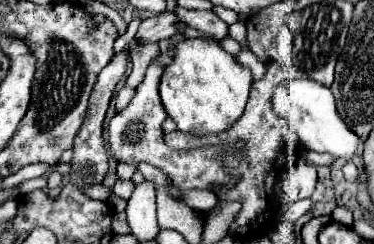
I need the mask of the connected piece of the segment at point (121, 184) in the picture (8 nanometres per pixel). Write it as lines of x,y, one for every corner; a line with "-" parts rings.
116,180
116,184
114,184
112,192
114,192
116,196
120,196
120,198
128,200
128,198
130,198
130,192
132,192
134,188
136,188
136,184
134,184
132,180

